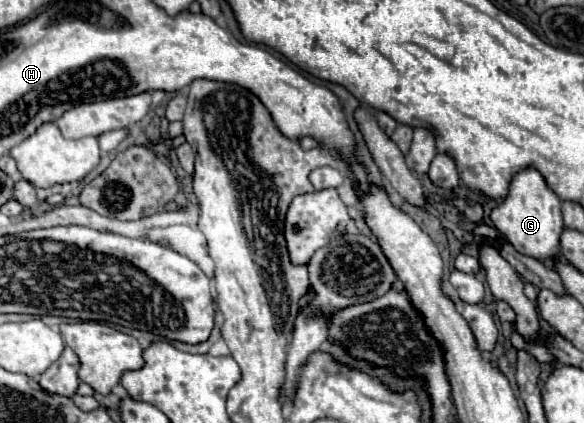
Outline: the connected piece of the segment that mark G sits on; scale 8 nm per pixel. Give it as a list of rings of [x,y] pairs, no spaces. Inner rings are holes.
[[[524,169],[516,173],[510,185],[510,193],[498,207],[494,207],[490,215],[496,229],[508,239],[510,245],[534,259],[548,261],[560,255],[560,233],[564,231],[562,223],[562,201],[558,195],[546,185],[542,175],[534,169]]]

